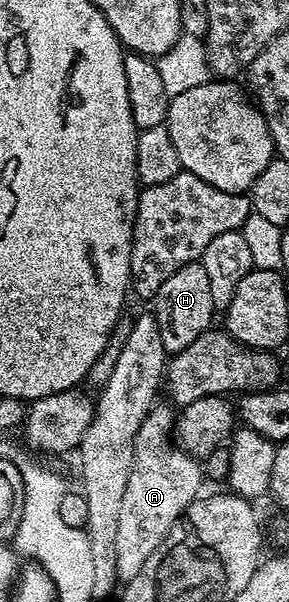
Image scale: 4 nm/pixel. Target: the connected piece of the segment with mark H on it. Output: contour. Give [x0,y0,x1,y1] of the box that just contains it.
[152,261,216,355]

